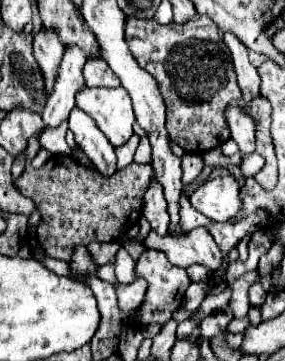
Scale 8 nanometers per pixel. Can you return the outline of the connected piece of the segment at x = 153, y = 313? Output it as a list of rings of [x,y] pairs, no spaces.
[[[147,249],[137,265],[137,277],[145,277],[149,283],[147,295],[141,303],[141,321],[143,323],[165,323],[171,319],[171,313],[181,307],[181,291],[191,285],[185,269],[169,263],[165,253]]]

